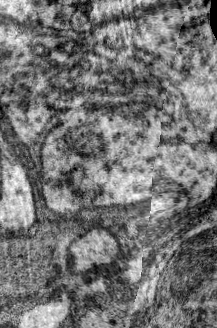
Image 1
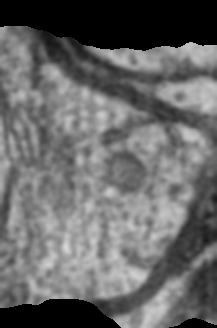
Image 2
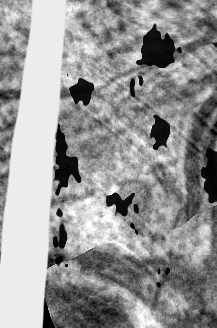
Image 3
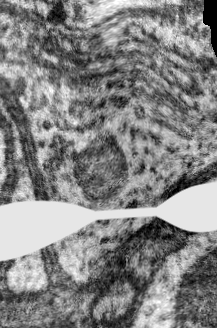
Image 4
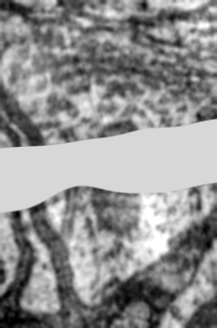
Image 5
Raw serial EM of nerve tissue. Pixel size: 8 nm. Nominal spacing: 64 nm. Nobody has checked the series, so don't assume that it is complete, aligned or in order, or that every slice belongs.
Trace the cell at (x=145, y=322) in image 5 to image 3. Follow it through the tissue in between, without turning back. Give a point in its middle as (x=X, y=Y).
(x=172, y=299)

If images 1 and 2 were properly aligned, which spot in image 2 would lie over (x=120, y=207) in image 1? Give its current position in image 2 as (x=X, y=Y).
(x=189, y=212)

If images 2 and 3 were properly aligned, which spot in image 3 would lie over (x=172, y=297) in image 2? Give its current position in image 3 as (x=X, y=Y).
(x=59, y=271)

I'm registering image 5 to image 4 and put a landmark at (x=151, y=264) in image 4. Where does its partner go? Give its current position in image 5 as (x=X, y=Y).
(x=161, y=294)

